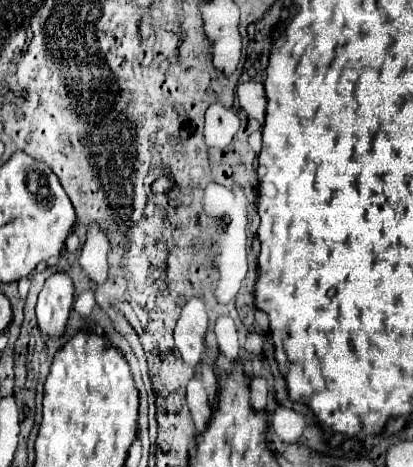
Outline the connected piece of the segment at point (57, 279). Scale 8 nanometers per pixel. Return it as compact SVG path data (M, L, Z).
M55 271L47 277L37 301L37 321L41 333L49 337L63 335L73 307L73 293L73 281L65 271Z

